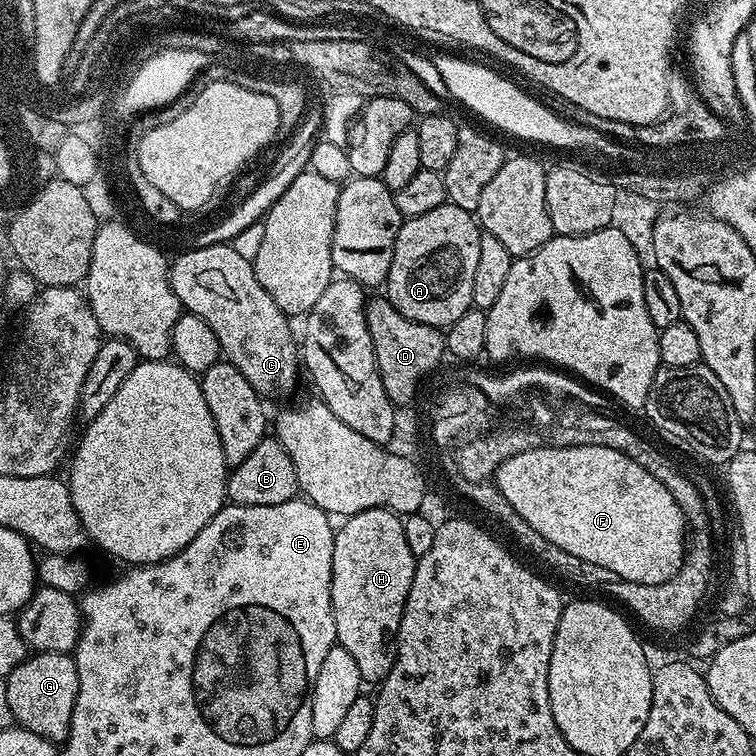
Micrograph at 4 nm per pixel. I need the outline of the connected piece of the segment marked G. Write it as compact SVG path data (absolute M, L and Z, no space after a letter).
M38 652L29 655L28 659L18 666L14 666L12 673L6 677L6 698L10 701L13 721L19 727L53 742L63 742L68 739L68 727L72 721L72 711L77 694L78 666L76 657L67 652Z

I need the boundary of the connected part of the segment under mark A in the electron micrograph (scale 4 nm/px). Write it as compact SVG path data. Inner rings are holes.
M453 204L438 206L438 210L429 210L427 214L405 219L400 225L400 233L394 246L394 258L386 281L386 298L406 318L419 324L425 324L437 330L446 330L466 310L472 307L474 290L474 270L478 263L478 242L482 229L477 217Z

